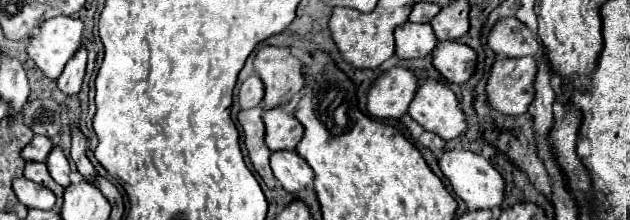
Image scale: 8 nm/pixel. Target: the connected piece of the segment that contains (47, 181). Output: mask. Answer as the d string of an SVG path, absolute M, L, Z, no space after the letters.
M26 162L24 176L26 176L28 180L32 180L32 182L42 182L42 184L44 184L46 188L50 188L58 198L62 198L64 188L58 186L58 184L52 180L52 176L50 176L46 164L38 164L38 162L32 162L32 164L30 164L30 162Z

